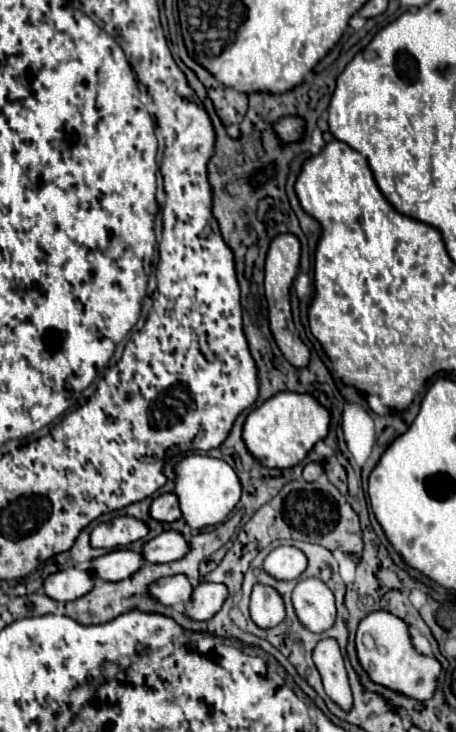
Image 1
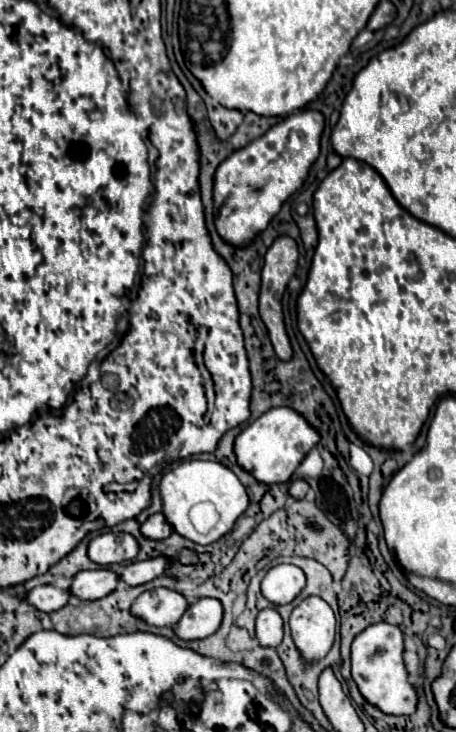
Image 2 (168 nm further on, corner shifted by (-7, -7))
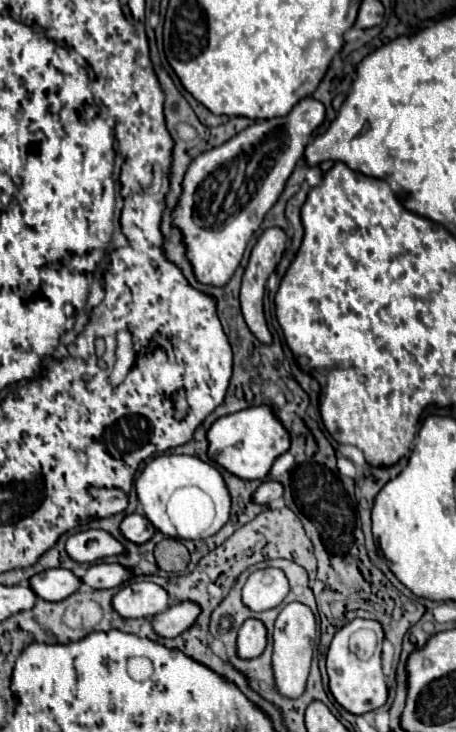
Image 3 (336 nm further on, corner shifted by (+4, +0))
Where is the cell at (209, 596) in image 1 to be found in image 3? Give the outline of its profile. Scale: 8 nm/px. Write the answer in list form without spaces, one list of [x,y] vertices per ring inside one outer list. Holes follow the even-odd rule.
[[[183,600],[175,606],[169,606],[165,612],[157,614],[153,618],[153,630],[163,638],[179,636],[197,622],[199,614],[201,614],[199,604],[193,604],[193,600]]]

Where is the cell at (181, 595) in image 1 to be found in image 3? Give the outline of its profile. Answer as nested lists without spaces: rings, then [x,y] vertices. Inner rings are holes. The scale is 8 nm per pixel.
[[[129,582],[121,586],[121,590],[113,598],[113,608],[123,616],[123,618],[153,618],[169,608],[169,594],[153,582]]]

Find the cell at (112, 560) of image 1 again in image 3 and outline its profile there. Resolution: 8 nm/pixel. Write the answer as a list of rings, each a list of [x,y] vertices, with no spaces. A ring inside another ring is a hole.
[[[51,568],[41,574],[35,574],[29,580],[29,584],[39,598],[49,602],[59,602],[81,588],[81,578],[77,578],[73,572],[65,568]]]

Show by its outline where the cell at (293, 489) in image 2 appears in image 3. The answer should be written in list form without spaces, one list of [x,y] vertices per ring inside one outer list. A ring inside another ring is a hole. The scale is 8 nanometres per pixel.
[[[267,480],[267,482],[263,482],[263,484],[257,488],[257,492],[253,494],[253,500],[259,502],[259,504],[271,504],[273,500],[277,500],[277,498],[281,498],[281,496],[283,496],[281,482],[277,482],[277,480]]]

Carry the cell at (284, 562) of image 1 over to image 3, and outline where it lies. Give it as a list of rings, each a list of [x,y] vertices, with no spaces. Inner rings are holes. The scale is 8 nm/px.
[[[279,568],[255,570],[243,586],[243,604],[253,612],[263,612],[275,608],[289,594],[289,580]]]

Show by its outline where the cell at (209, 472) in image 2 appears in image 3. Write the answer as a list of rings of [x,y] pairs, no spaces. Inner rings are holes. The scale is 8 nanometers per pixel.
[[[165,454],[165,456],[157,456],[153,458],[153,462],[149,462],[145,466],[145,470],[141,472],[141,476],[137,478],[135,482],[135,490],[137,490],[137,496],[139,496],[139,502],[143,504],[143,510],[145,510],[145,516],[151,520],[151,524],[163,532],[165,536],[169,538],[179,538],[179,532],[177,528],[171,524],[169,516],[167,516],[167,502],[171,498],[171,494],[177,490],[177,488],[183,488],[183,486],[197,486],[201,488],[203,492],[207,492],[215,504],[215,518],[211,522],[211,526],[207,530],[201,532],[199,538],[209,538],[213,534],[217,534],[225,522],[229,520],[229,508],[231,508],[231,500],[229,500],[229,490],[225,488],[225,480],[223,476],[219,474],[219,470],[203,460],[199,460],[197,456],[185,456],[185,454]]]

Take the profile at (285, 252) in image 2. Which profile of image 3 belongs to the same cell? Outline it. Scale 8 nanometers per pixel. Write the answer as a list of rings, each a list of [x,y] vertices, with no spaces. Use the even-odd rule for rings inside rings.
[[[267,228],[261,238],[257,240],[257,244],[253,246],[253,252],[251,252],[251,258],[249,258],[249,264],[245,268],[245,274],[243,274],[243,286],[241,286],[241,310],[243,310],[243,316],[245,316],[245,322],[249,326],[249,330],[255,334],[255,338],[263,344],[271,344],[271,332],[267,328],[267,320],[265,320],[265,314],[263,314],[263,294],[265,294],[265,284],[267,284],[267,278],[269,274],[277,268],[283,252],[285,252],[285,246],[287,246],[287,236],[281,228]]]

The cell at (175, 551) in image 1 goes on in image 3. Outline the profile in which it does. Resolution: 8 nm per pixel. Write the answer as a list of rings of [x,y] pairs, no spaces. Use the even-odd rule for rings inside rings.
[[[95,564],[87,570],[87,574],[81,578],[91,588],[103,590],[103,588],[117,588],[127,582],[131,570],[121,564]]]

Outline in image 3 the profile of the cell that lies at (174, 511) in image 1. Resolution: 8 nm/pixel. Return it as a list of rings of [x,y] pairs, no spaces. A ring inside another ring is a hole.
[[[129,514],[121,522],[121,532],[127,540],[131,540],[135,544],[143,544],[155,534],[155,528],[153,528],[153,524],[149,524],[149,520],[145,520],[145,516]]]

